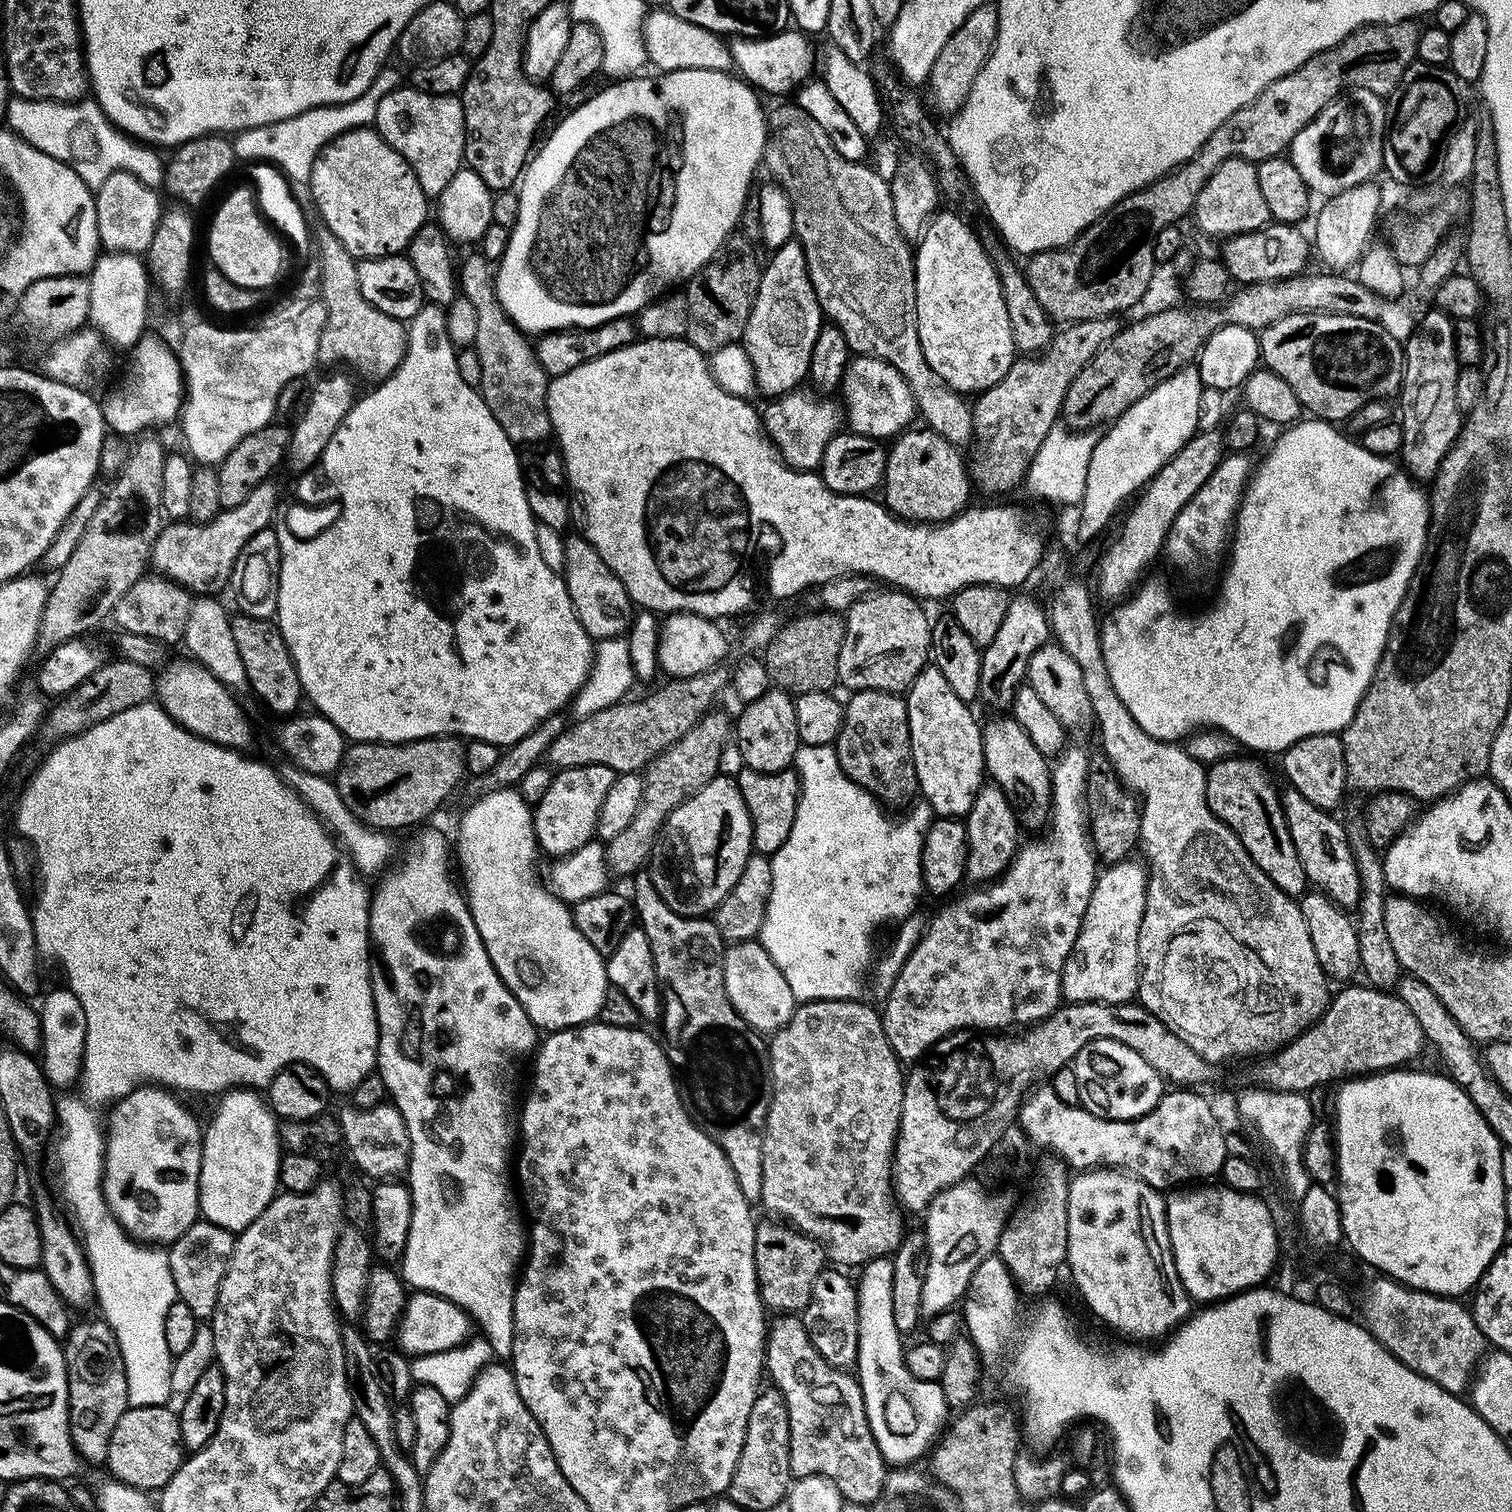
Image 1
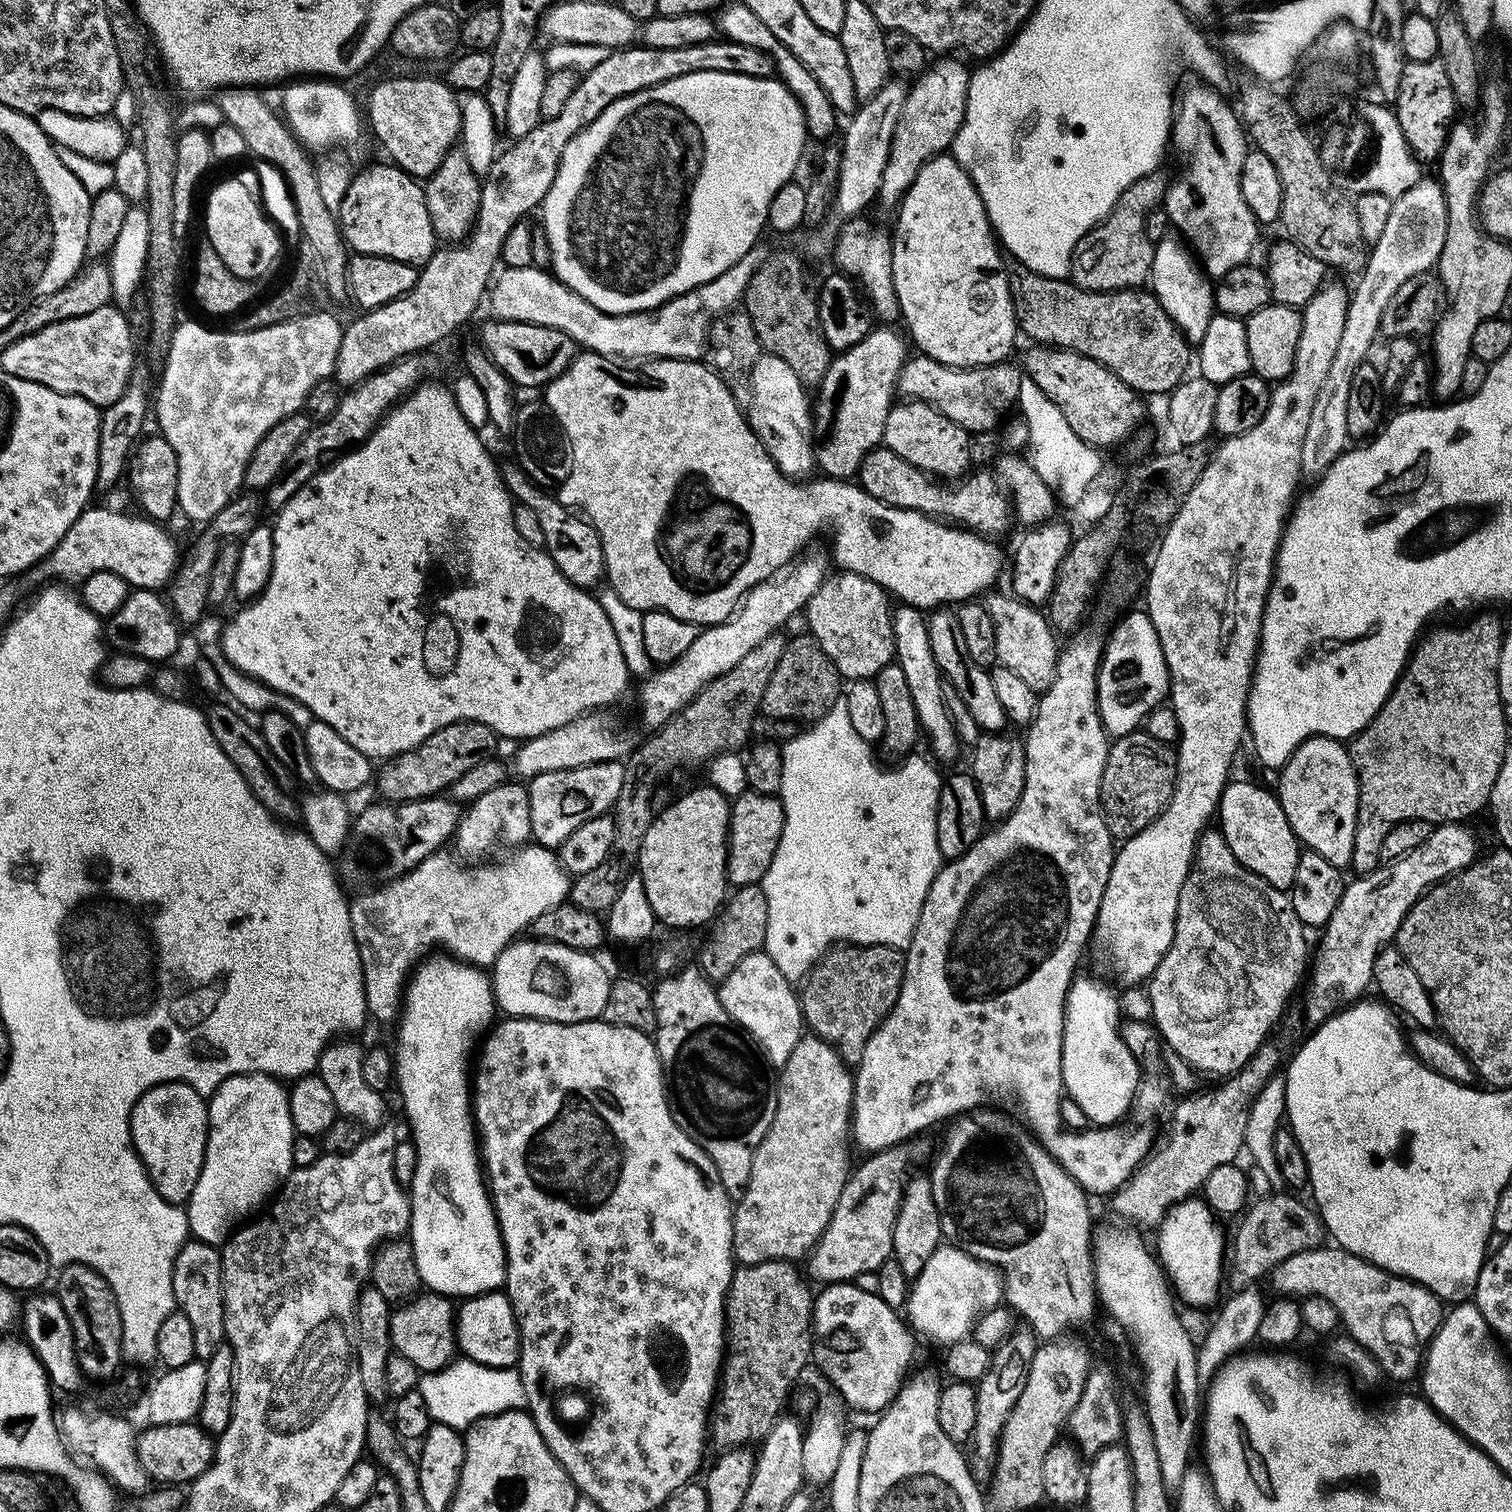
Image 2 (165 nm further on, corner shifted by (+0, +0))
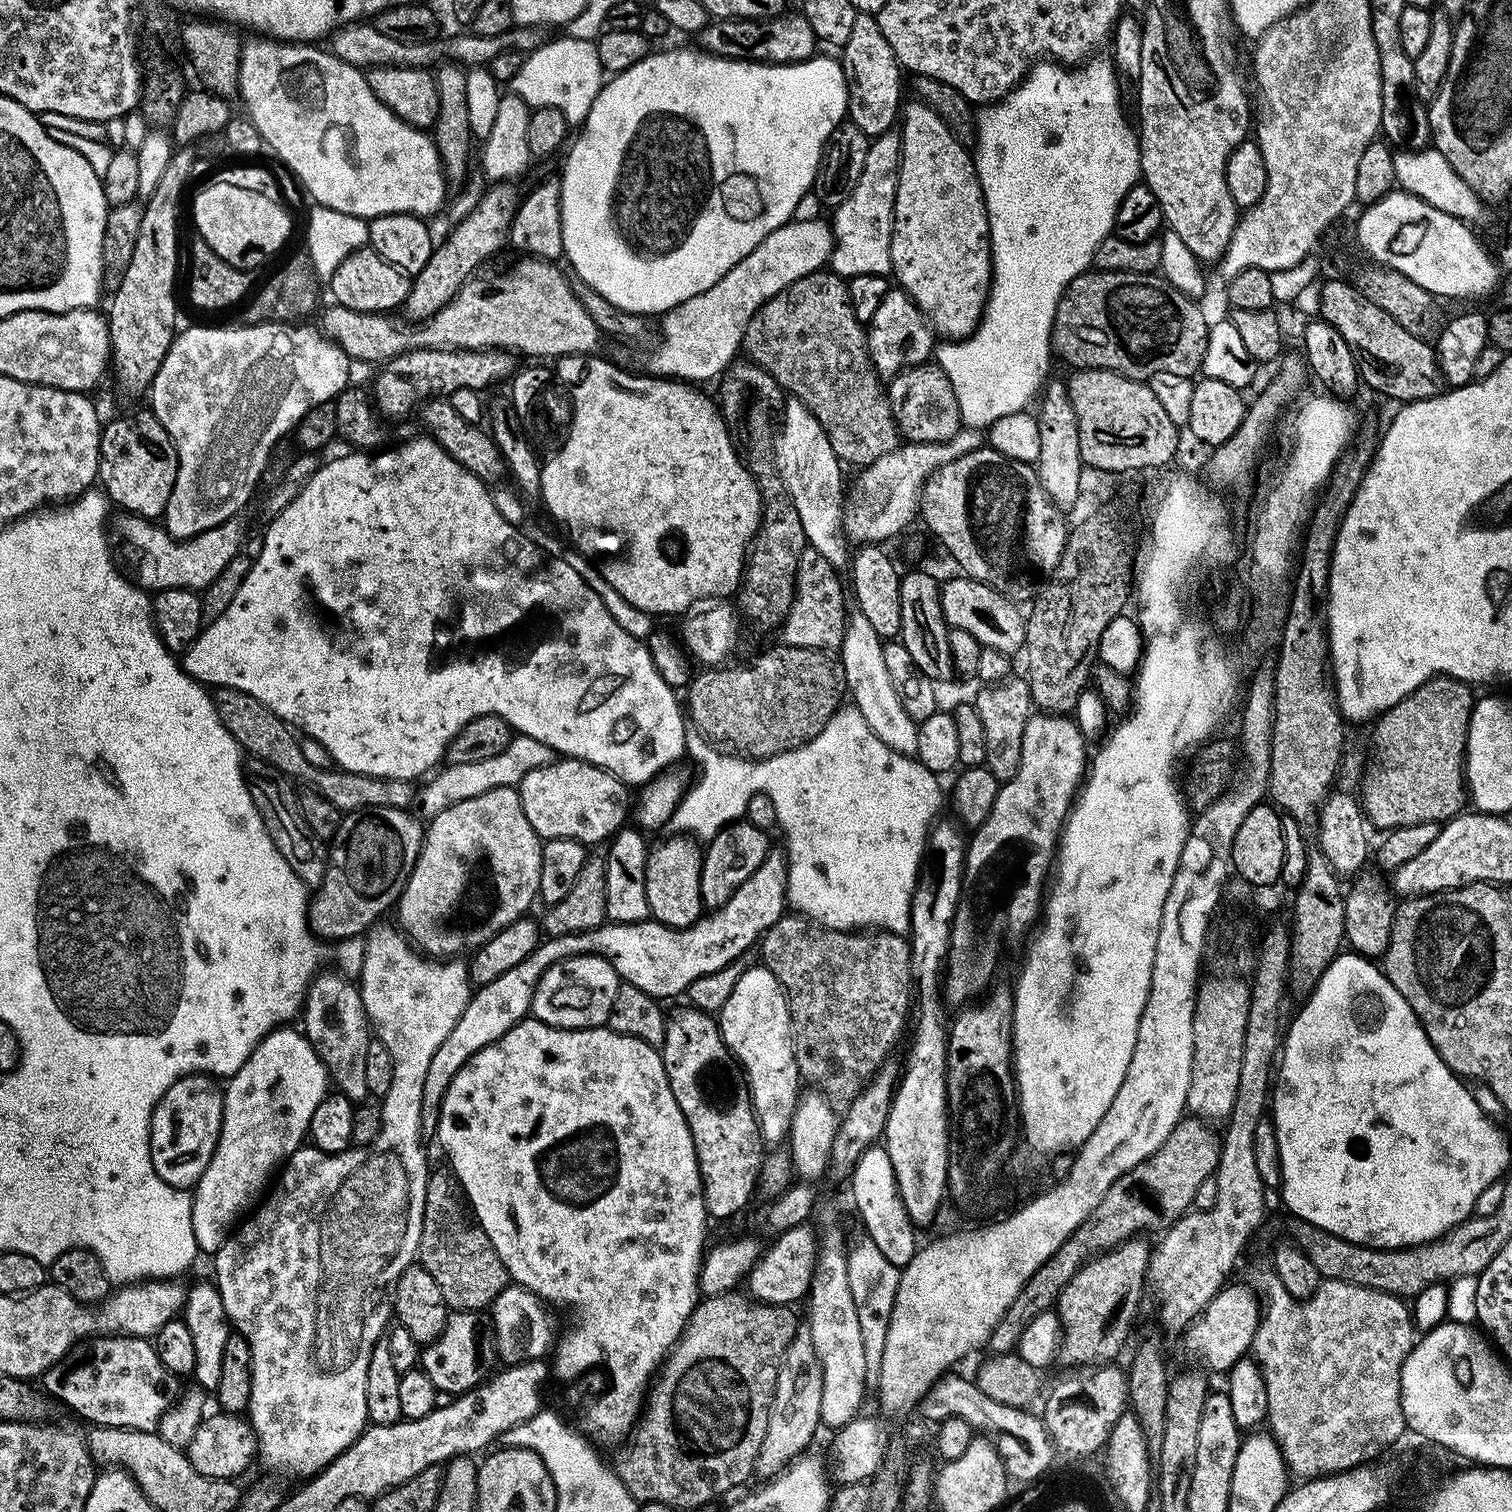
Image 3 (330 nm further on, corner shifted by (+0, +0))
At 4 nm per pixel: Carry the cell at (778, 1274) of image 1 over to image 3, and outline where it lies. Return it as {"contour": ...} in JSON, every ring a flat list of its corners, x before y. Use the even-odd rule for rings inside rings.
{"contour":[[738,1290,724,1292,722,1295,709,1296,697,1303,696,1309,690,1314,688,1325,684,1328,675,1348,672,1349,669,1357,661,1365,657,1378,650,1388,650,1399,642,1412,642,1419,632,1429,630,1439,627,1441,628,1449,616,1456,614,1471,618,1479,624,1483,626,1490,640,1504,665,1504,673,1510,680,1508,700,1508,719,1496,735,1490,739,1484,744,1484,748,1479,753,1479,756,1471,756,1460,758,1452,762,1448,763,1439,766,1438,767,1423,769,1422,770,1406,774,1402,774,1393,777,1389,778,1370,781,1360,785,1356,790,1342,796,1336,800,1327,800,1321,796,1318,796,1311,789,1305,767,1305,752,1299,750,1296],[704,1404,710,1404,711,1411,705,1413]]}

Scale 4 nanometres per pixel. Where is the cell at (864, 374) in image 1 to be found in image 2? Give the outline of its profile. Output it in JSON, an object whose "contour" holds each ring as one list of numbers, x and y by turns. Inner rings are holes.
{"contour":[[923,354,909,355,900,371,898,385,905,397,934,406,950,422,962,426,969,434,988,432,1008,411,1017,407,1021,369,1012,362,991,364,985,368,951,368]]}

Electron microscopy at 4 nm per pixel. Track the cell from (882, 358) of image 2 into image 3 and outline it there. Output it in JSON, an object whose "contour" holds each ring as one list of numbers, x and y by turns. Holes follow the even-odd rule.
{"contour":[[899,286,889,287,878,314,870,321,868,353,872,355,872,365,881,378,898,375,904,368,915,364,927,364,934,356,934,333,928,319,920,313,920,308]]}

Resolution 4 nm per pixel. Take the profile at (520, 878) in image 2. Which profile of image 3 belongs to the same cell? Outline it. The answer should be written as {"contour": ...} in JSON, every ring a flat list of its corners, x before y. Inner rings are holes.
{"contour":[[377,923,366,933,362,970,358,977,362,1006,365,1014,368,1015,371,1031,375,1039,382,1041,386,1050,390,1050,390,1058,394,1058,394,1079,390,1082,390,1091,382,1097,380,1104,382,1130,378,1138,374,1138,374,1142,365,1148,353,1146,347,1152,331,1154,311,1146,297,1148,288,1157,279,1173,281,1176,280,1181,276,1184,276,1192,269,1191,263,1197,259,1207,233,1231,228,1241,214,1253,214,1260,216,1260,214,1283,222,1294,222,1306,226,1306,229,1325,239,1336,246,1338,250,1346,252,1385,250,1386,250,1402,246,1419,256,1436,258,1464,264,1468,273,1468,274,1471,281,1472,284,1476,304,1476,303,1478,315,1476,317,1472,327,1468,333,1460,337,1460,364,1433,369,1423,366,1410,366,1370,370,1366,370,1354,377,1342,385,1335,393,1319,392,1295,398,1278,414,1263,420,1251,424,1211,426,1210,426,1186,430,1175,428,1156,424,1153,426,1137,422,1132,422,1090,426,1086,426,1070,430,1070,430,1062,438,1046,446,1042,450,1030,454,1030,458,1018,462,1018,462,1010,466,1010,474,991,469,965,463,959,452,958,447,962,441,962,439,959,429,958,413,947,399,927,391,923,390,925,384,923]]}

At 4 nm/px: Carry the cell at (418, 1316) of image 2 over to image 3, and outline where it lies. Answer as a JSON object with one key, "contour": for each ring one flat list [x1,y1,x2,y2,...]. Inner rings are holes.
{"contour":[[453,1311,439,1338,421,1351,419,1367,434,1382,437,1393,445,1392,445,1397,455,1398,480,1387,493,1371,492,1360,496,1359,496,1341,489,1317,483,1311]]}

